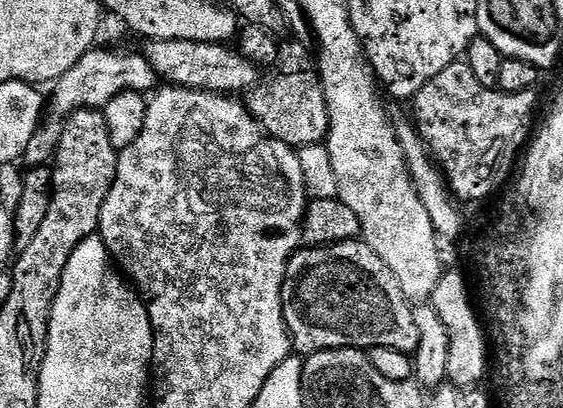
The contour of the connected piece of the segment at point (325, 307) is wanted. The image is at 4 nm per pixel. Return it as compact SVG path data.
M364 240L336 242L330 246L311 246L298 250L290 258L285 273L283 302L285 323L289 328L289 337L293 340L293 350L298 355L308 356L320 350L338 350L348 346L382 346L413 356L419 348L419 324L414 303L403 292L399 276L391 272L388 264Z

